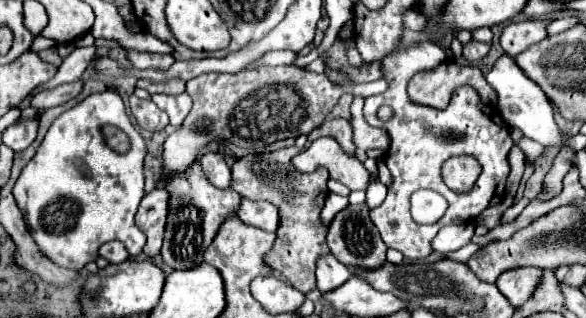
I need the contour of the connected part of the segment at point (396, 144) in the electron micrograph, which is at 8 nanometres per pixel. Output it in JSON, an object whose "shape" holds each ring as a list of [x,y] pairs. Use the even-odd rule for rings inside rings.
{"shape":[[[413,43],[411,47],[389,55],[383,61],[385,79],[389,81],[389,89],[381,95],[367,97],[363,107],[363,117],[369,125],[385,129],[391,137],[389,151],[385,153],[385,165],[391,171],[391,185],[387,191],[387,199],[371,211],[371,221],[379,229],[381,239],[387,247],[403,253],[405,259],[425,259],[431,253],[431,239],[445,225],[467,223],[481,215],[487,207],[501,201],[505,195],[505,179],[509,175],[507,153],[513,147],[513,139],[509,135],[507,123],[499,115],[497,107],[491,107],[479,99],[479,95],[471,87],[461,87],[451,97],[451,103],[443,111],[435,111],[433,107],[423,107],[421,103],[411,103],[407,95],[407,83],[411,75],[419,71],[429,71],[439,67],[447,59],[445,51],[435,43]],[[379,105],[391,105],[395,109],[395,117],[389,123],[381,123],[375,113]],[[457,155],[471,155],[481,163],[481,175],[475,181],[473,191],[459,195],[449,191],[443,183],[441,167],[447,159]],[[417,189],[433,189],[441,193],[449,201],[449,209],[441,221],[435,225],[419,225],[411,219],[409,213],[409,197]]]}

